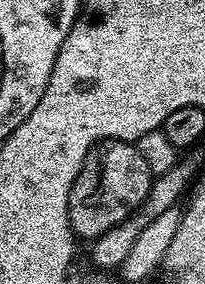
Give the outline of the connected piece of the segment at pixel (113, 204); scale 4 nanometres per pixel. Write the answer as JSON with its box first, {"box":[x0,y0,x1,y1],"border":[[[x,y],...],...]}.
{"box":[69,140,152,241],"border":[[[125,140],[99,141],[85,158],[69,194],[72,232],[80,241],[96,241],[142,206],[151,189],[152,179],[145,158],[134,143]]]}

